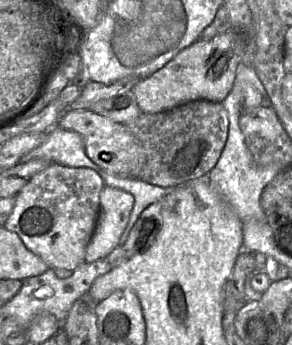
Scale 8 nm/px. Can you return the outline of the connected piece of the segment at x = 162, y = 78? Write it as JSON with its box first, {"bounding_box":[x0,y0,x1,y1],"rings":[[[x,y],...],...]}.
{"bounding_box":[132,31,238,114],"rings":[[[228,31],[210,40],[197,40],[164,67],[141,79],[132,91],[142,114],[158,113],[195,100],[222,102],[233,87],[238,64],[235,37]]]}

